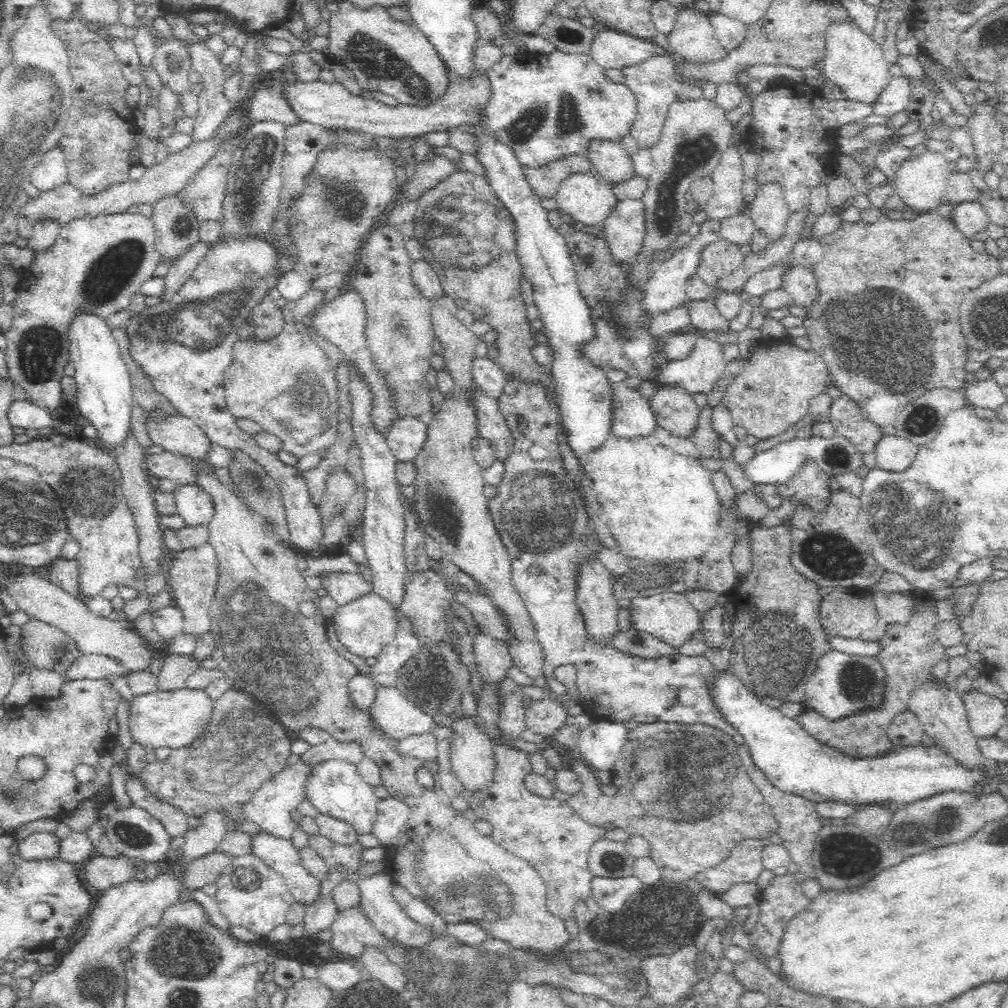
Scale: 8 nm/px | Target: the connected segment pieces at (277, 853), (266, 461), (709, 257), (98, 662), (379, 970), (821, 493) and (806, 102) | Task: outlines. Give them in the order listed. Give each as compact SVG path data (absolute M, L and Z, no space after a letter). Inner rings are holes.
M266 831L252 837L253 853L282 876L289 895L296 903L312 906L322 898L321 880L304 867L291 841L274 837Z
M306 121L301 124L288 125L285 140L286 150L279 168L281 178L277 196L279 204L272 216L270 232L263 237L257 237L257 234L246 234L242 237L228 237L228 239L212 242L194 269L192 276L184 282L182 288L178 289L171 301L147 306L140 314L132 313L124 326L132 339L132 357L144 366L156 391L163 394L180 415L192 419L208 435L211 442L222 446L222 448L228 448L228 450L243 452L276 483L285 506L287 527L289 528L288 545L305 555L307 552L324 552L327 547L324 543L324 538L326 538L324 521L320 517L317 503L312 501L306 478L304 478L303 472L294 465L284 463L276 453L268 452L256 442L256 438L238 428L236 419L228 412L223 385L224 370L232 362L232 347L239 339L237 332L240 324L250 321L254 308L262 302L264 296L269 294L270 288L276 288L280 276L284 276L286 272L300 269L297 264L296 243L292 240L291 235L292 220L295 214L292 204L304 194L308 176L316 169L320 154L329 149L336 149L341 142L336 131Z
M719 238L702 250L701 260L718 279L734 272L745 259L746 249Z
M81 654L69 666L69 669L63 675L63 679L65 682L98 680L105 679L109 674L125 676L127 673L125 668L122 668L115 660L107 656Z
M366 948L359 960L370 972L371 978L383 984L388 990L396 994L402 994L407 990L407 978L401 968L392 964L379 950Z
M812 460L802 462L802 466L792 477L776 483L778 498L782 502L792 502L792 508L807 508L816 515L824 515L830 506L830 478Z
M773 81L766 83L767 89L752 100L752 122L745 130L744 144L746 148L758 154L758 170L752 176L752 184L763 187L766 184L777 184L783 192L790 215L805 210L812 191L820 184L827 184L835 179L834 165L839 164L841 156L838 139L840 128L846 124L858 124L867 116L873 114L873 106L848 100L830 102L822 96L816 87L809 87L805 83L791 81Z

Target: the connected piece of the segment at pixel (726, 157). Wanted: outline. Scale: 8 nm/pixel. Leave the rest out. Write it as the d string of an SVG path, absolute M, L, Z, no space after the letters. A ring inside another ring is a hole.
M738 138L723 154L720 163L711 172L713 191L704 210L708 219L720 220L739 214L743 204L742 183L744 177L744 162L738 152L738 146L743 138Z

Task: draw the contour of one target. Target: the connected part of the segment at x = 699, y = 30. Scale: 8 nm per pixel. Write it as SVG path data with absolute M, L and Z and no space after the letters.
M681 6L672 30L667 34L675 57L699 63L724 60L728 51L718 42L707 14Z

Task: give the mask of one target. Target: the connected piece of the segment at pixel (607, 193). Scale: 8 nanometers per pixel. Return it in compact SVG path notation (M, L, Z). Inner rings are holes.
M591 173L568 176L554 198L560 214L570 215L578 227L596 232L601 231L619 201L613 187Z

